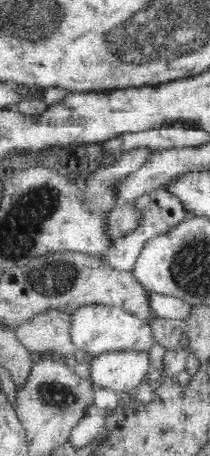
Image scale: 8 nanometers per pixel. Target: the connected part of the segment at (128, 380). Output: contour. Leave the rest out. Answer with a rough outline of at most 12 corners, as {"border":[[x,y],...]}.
{"border":[[149,353],[86,357],[95,389],[120,395],[143,383]]}

